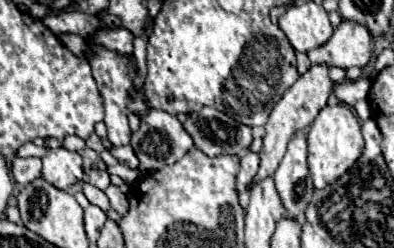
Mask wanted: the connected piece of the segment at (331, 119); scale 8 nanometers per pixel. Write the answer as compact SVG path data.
M328 104L310 124L306 144L308 144L308 170L314 180L314 186L326 188L328 184L334 184L362 154L364 138L360 132L358 116L346 104L336 106Z

